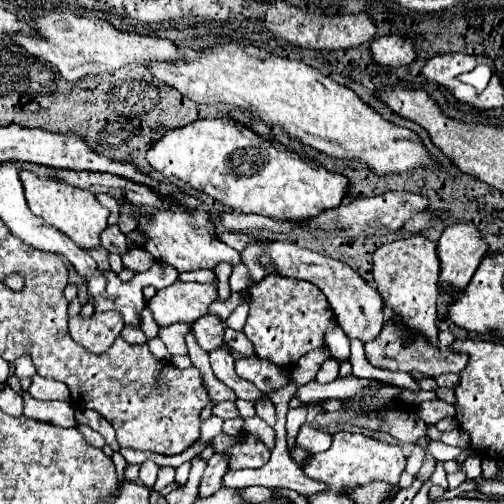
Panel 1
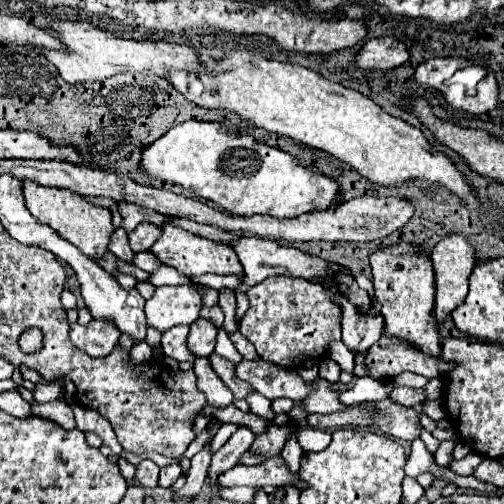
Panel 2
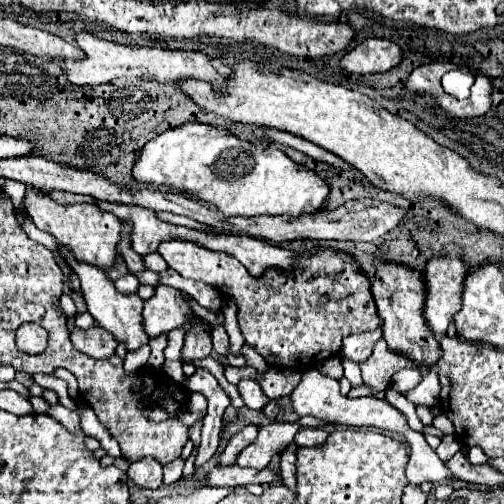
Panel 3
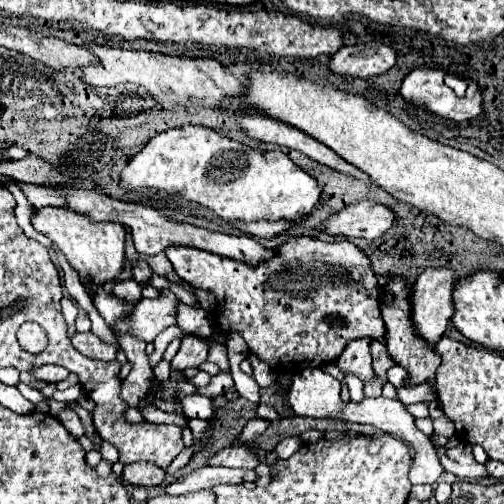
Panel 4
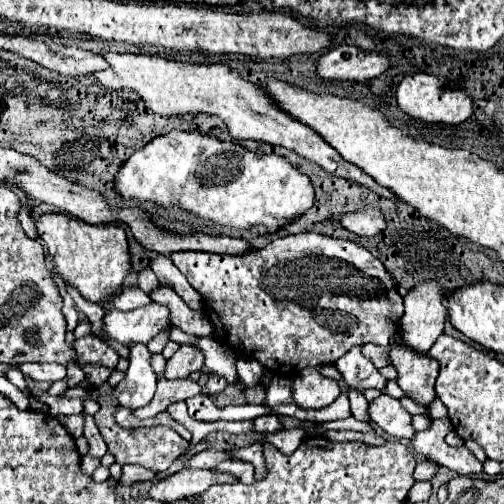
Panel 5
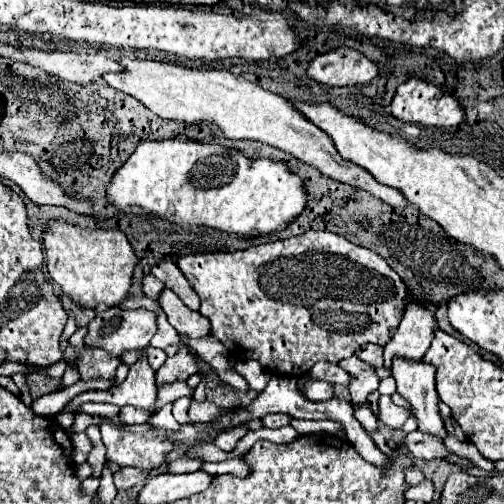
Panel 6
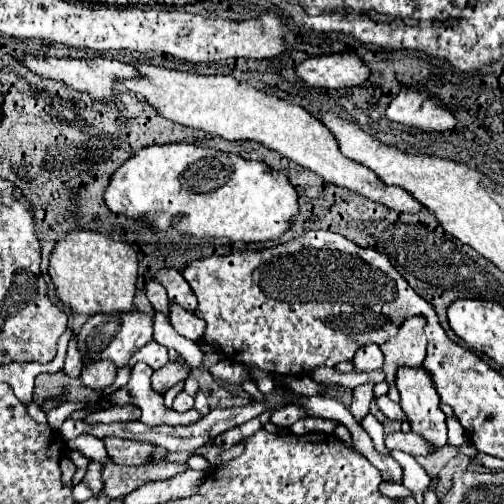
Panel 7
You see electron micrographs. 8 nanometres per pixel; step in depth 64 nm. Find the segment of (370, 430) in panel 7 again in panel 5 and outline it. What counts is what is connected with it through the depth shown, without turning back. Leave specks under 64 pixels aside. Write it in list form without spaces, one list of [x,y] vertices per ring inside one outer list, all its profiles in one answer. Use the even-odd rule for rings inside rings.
[[[348,392],[348,398],[350,398],[350,404],[352,404],[352,416],[360,422],[368,422],[370,424],[370,414],[368,414],[368,400],[358,394],[358,392]]]

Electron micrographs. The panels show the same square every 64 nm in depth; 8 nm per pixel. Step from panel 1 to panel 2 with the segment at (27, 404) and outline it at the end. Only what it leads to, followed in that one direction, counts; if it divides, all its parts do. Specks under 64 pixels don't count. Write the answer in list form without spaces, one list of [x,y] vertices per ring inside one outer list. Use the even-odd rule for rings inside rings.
[[[60,400],[48,402],[48,404],[32,404],[32,414],[48,418],[48,420],[60,424],[66,430],[74,430],[76,428],[76,420],[74,420],[70,404],[60,402]]]

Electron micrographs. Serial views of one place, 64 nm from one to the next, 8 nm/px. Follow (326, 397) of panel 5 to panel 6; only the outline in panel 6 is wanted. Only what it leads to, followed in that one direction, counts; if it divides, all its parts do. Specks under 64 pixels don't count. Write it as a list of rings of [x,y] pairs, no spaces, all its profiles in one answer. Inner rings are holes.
[[[304,376],[304,386],[300,392],[311,401],[326,401],[334,397],[332,384],[326,381],[310,380],[308,376]]]

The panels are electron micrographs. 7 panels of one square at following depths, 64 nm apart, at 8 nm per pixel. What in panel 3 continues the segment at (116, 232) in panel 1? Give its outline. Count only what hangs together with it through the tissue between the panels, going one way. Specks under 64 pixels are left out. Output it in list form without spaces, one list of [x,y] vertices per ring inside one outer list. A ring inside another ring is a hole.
[[[124,224],[124,240],[120,240],[120,256],[126,260],[130,274],[140,274],[146,270],[144,260],[130,248],[130,226]]]

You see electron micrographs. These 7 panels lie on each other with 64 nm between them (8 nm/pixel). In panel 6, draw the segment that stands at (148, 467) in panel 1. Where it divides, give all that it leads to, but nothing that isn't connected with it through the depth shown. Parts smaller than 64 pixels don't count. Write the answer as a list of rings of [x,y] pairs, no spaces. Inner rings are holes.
[[[122,468],[114,474],[114,482],[116,482],[116,490],[130,490],[136,484],[148,480],[150,472],[140,470],[140,468]]]

